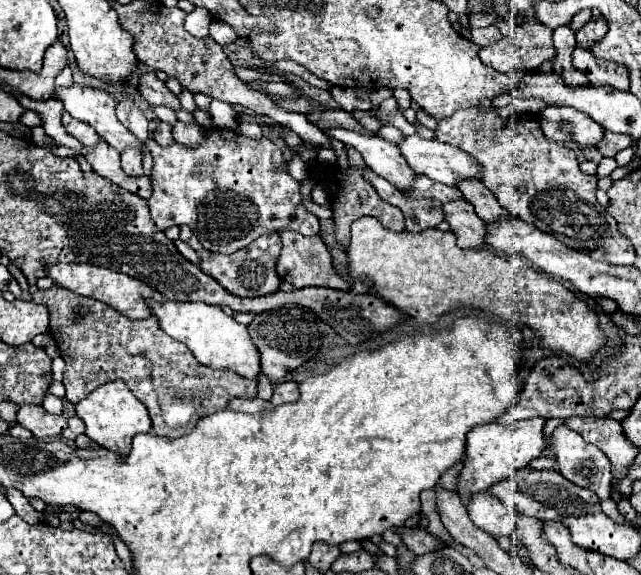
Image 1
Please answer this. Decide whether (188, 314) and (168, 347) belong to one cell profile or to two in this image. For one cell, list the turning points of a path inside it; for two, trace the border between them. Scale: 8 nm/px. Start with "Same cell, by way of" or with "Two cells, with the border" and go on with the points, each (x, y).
Two cells, with the border (151, 315), (158, 319), (159, 325), (168, 336), (188, 346), (194, 358), (200, 364), (214, 370), (228, 369), (243, 378)

